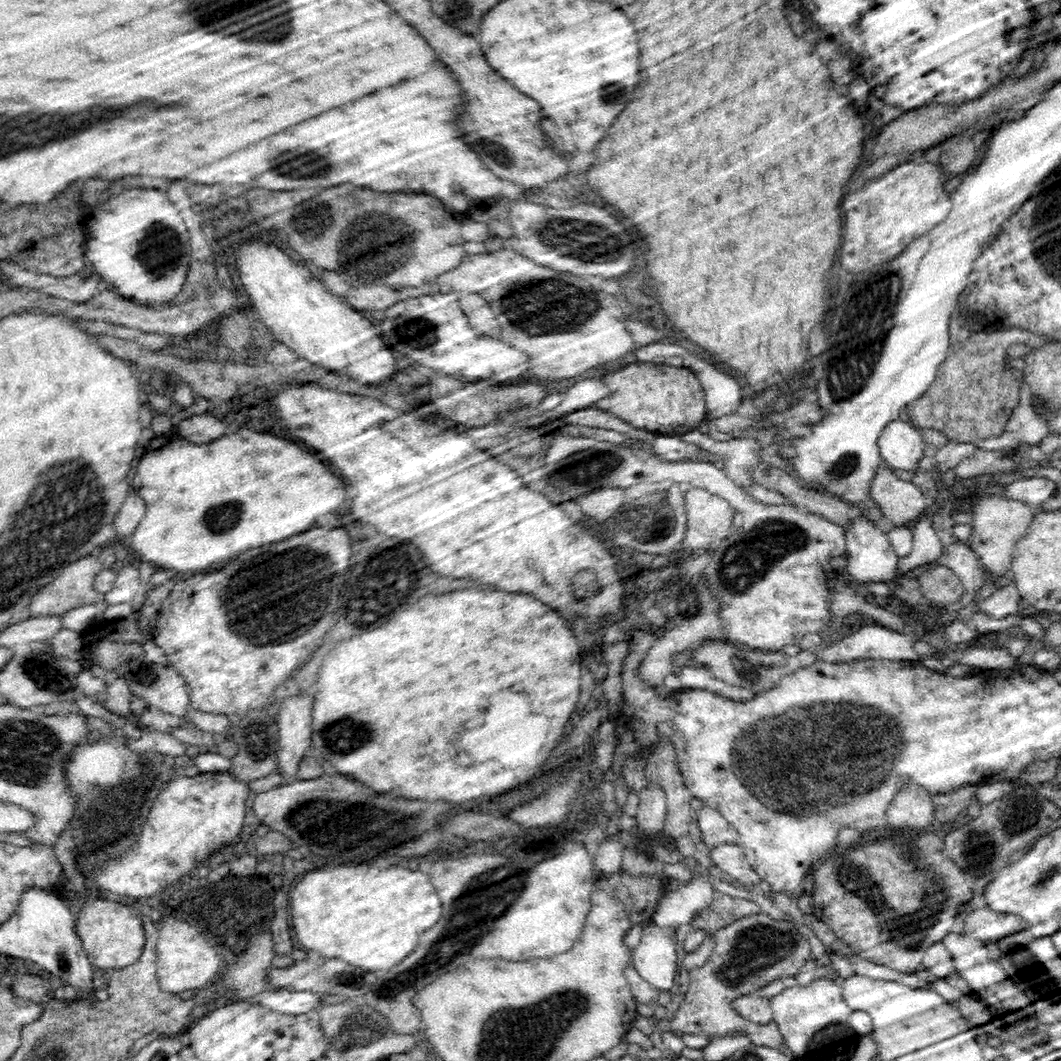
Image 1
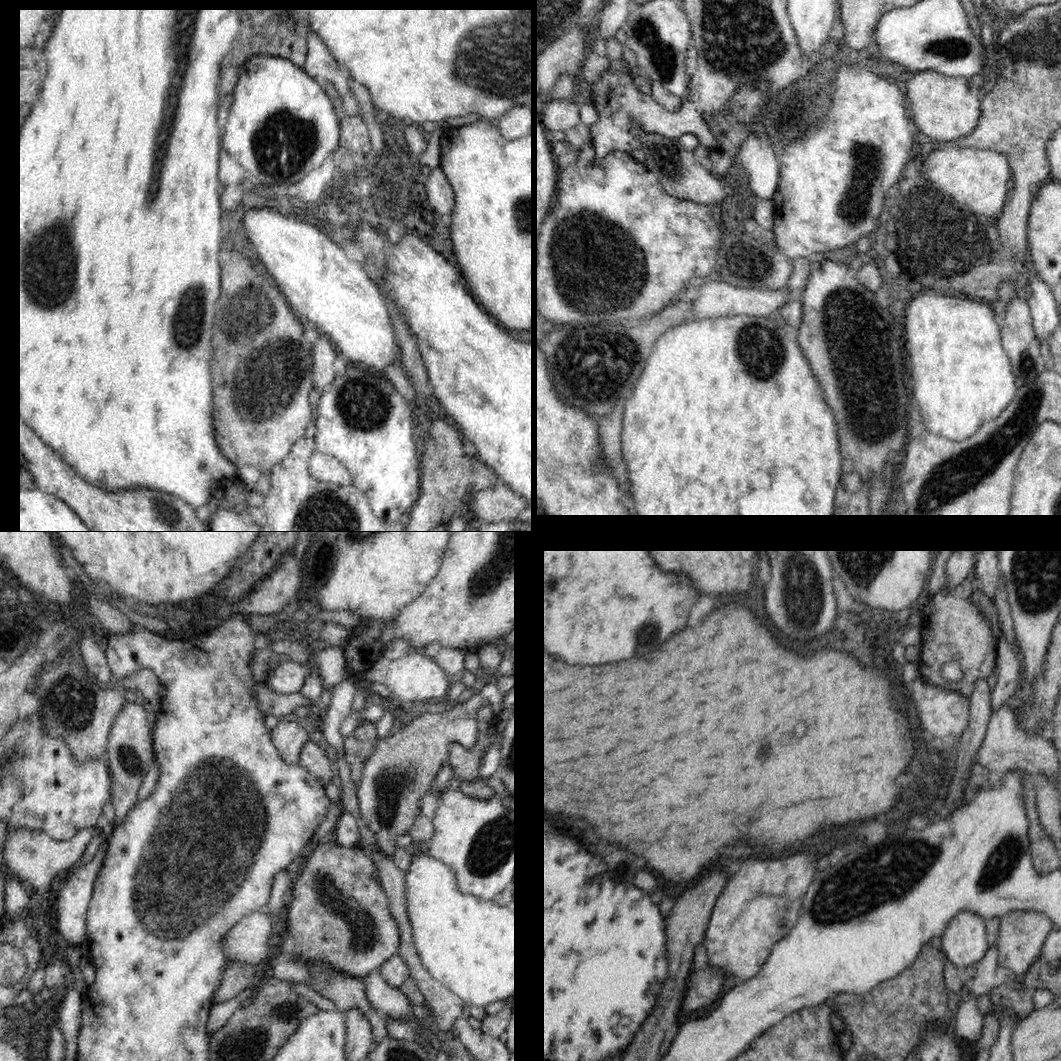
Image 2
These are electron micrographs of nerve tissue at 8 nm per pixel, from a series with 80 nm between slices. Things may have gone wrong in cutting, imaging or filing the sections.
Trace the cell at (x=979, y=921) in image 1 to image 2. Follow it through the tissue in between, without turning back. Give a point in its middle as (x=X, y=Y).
(x=360, y=1041)

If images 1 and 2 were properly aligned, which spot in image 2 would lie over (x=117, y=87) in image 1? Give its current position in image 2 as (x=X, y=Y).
(x=146, y=117)

